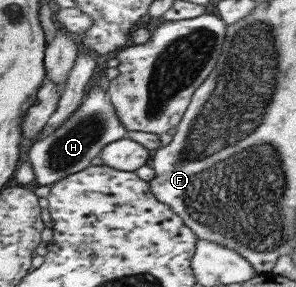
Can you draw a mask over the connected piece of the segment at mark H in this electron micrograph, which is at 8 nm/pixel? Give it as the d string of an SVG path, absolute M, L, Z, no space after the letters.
M98 82L90 89L84 104L74 116L54 130L53 134L48 134L31 146L27 162L32 166L37 184L50 187L67 176L92 167L92 160L100 158L106 146L127 138L127 135L128 129L118 117L107 89Z

